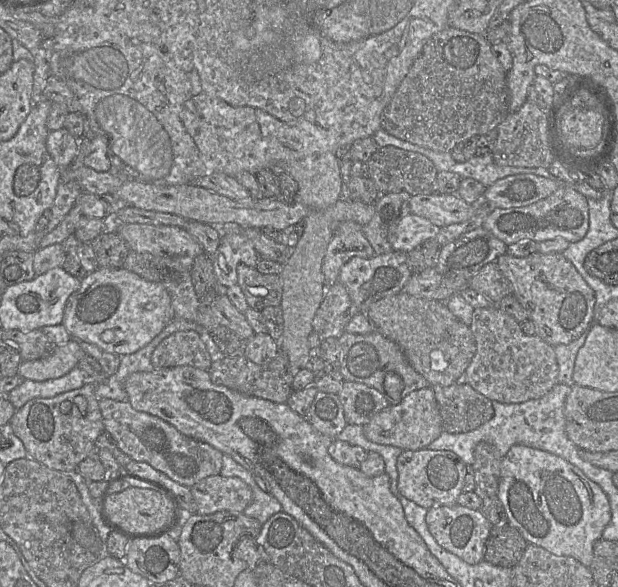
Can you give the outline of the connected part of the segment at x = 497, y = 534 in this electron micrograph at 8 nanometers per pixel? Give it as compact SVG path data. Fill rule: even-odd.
M508 523L492 526L485 544L484 561L513 568L521 559L527 544L520 532Z

